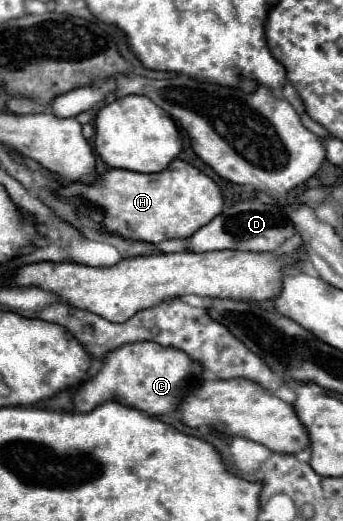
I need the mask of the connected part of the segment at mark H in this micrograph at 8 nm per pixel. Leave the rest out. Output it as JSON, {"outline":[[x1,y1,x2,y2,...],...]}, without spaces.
{"outline":[[179,158,173,160,167,170,157,174,109,170,105,176,101,176,101,186,81,186,81,182,73,182,59,192,61,198,69,198,73,194,85,198,87,202,93,202,93,206,105,206,105,230,123,238,143,240,151,244,193,236,201,226,221,214,225,206,221,188,199,168]]}

